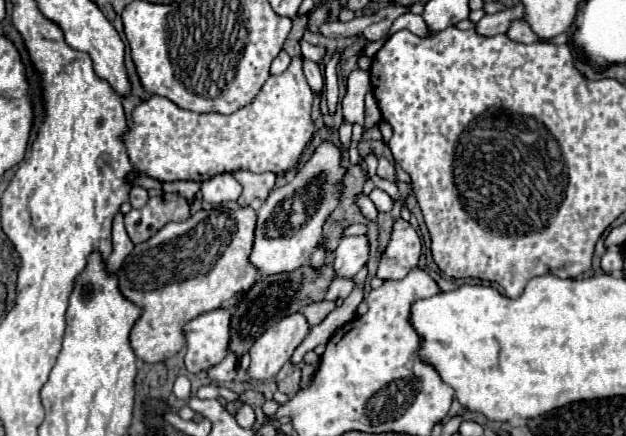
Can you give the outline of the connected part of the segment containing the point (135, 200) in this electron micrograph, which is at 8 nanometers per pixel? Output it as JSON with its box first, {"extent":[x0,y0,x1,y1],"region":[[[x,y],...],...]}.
{"extent":[130,187,148,209],"region":[[[132,187],[132,189],[130,189],[130,205],[132,205],[134,209],[144,207],[146,201],[148,201],[148,193],[146,193],[144,187]]]}

